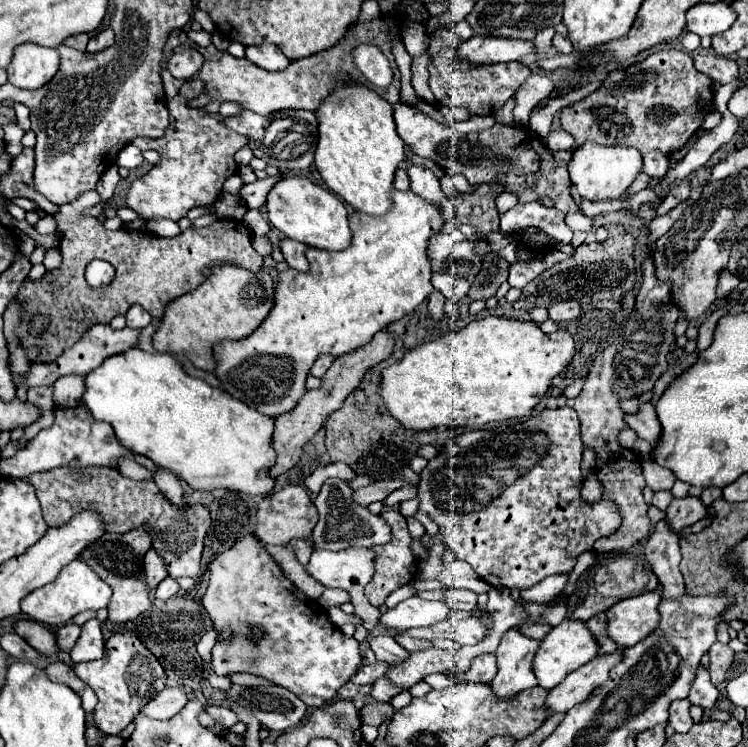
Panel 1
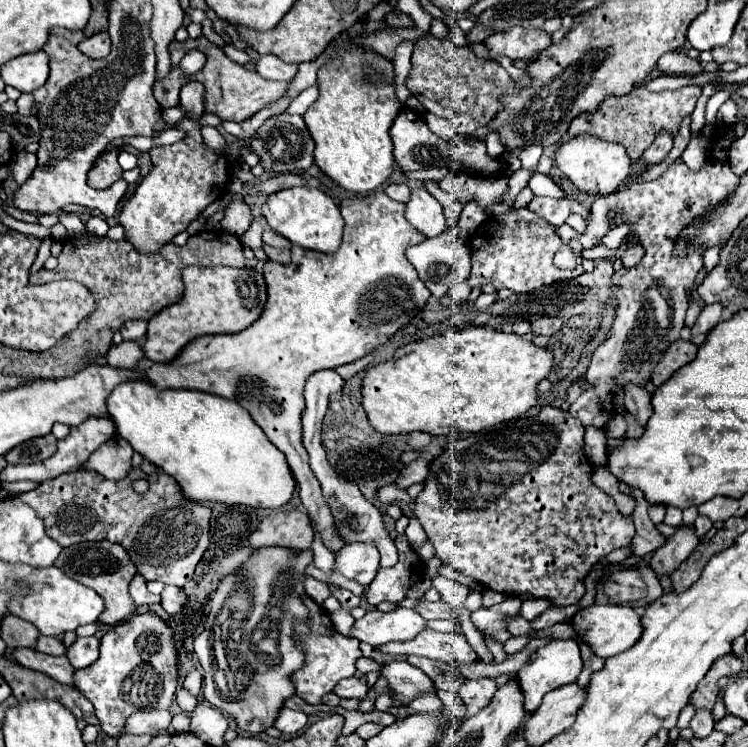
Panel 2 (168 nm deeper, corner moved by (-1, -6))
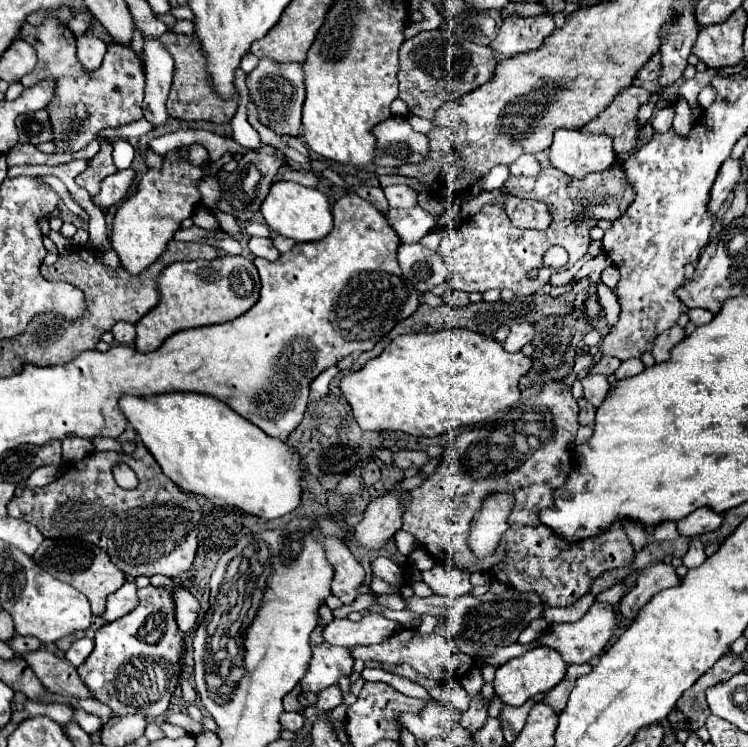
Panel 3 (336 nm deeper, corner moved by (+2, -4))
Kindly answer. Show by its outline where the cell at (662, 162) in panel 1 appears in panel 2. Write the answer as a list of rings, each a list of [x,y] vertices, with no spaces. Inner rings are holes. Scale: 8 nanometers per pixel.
[[[658,133],[658,137],[654,139],[654,143],[644,151],[642,163],[644,165],[662,163],[662,159],[666,159],[666,155],[672,149],[672,141],[674,141],[674,137],[670,137],[670,133]]]

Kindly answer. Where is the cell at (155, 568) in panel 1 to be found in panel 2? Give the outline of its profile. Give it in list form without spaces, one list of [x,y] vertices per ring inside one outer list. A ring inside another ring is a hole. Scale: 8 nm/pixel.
[[[136,575],[136,577],[132,579],[128,593],[130,593],[134,605],[140,607],[140,609],[146,609],[146,607],[152,605],[152,603],[160,603],[160,595],[152,595],[152,593],[146,589],[146,581],[144,581],[140,575]]]

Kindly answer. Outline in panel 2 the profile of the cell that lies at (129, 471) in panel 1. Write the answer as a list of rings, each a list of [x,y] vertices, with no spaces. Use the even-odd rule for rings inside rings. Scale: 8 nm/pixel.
[[[112,437],[112,441],[106,441],[106,445],[102,445],[94,457],[90,457],[86,469],[96,471],[106,479],[124,479],[130,471],[130,457],[130,443],[120,437]]]

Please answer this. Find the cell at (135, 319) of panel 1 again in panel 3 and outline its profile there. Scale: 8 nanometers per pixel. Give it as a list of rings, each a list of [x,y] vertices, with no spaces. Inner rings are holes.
[[[117,323],[111,331],[115,335],[115,341],[123,343],[123,345],[133,345],[133,341],[137,337],[135,325],[131,325],[131,323]]]

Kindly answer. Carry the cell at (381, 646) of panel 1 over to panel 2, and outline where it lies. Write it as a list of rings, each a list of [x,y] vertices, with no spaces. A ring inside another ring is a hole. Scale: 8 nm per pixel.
[[[390,661],[382,667],[380,673],[386,677],[394,699],[402,707],[408,707],[410,701],[414,701],[422,693],[436,693],[430,677],[406,661]]]

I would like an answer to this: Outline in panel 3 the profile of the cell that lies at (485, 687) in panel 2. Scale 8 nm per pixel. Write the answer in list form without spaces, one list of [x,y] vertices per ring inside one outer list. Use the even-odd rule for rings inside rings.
[[[481,693],[469,699],[469,709],[461,713],[461,725],[467,731],[477,731],[487,721],[487,699]]]

